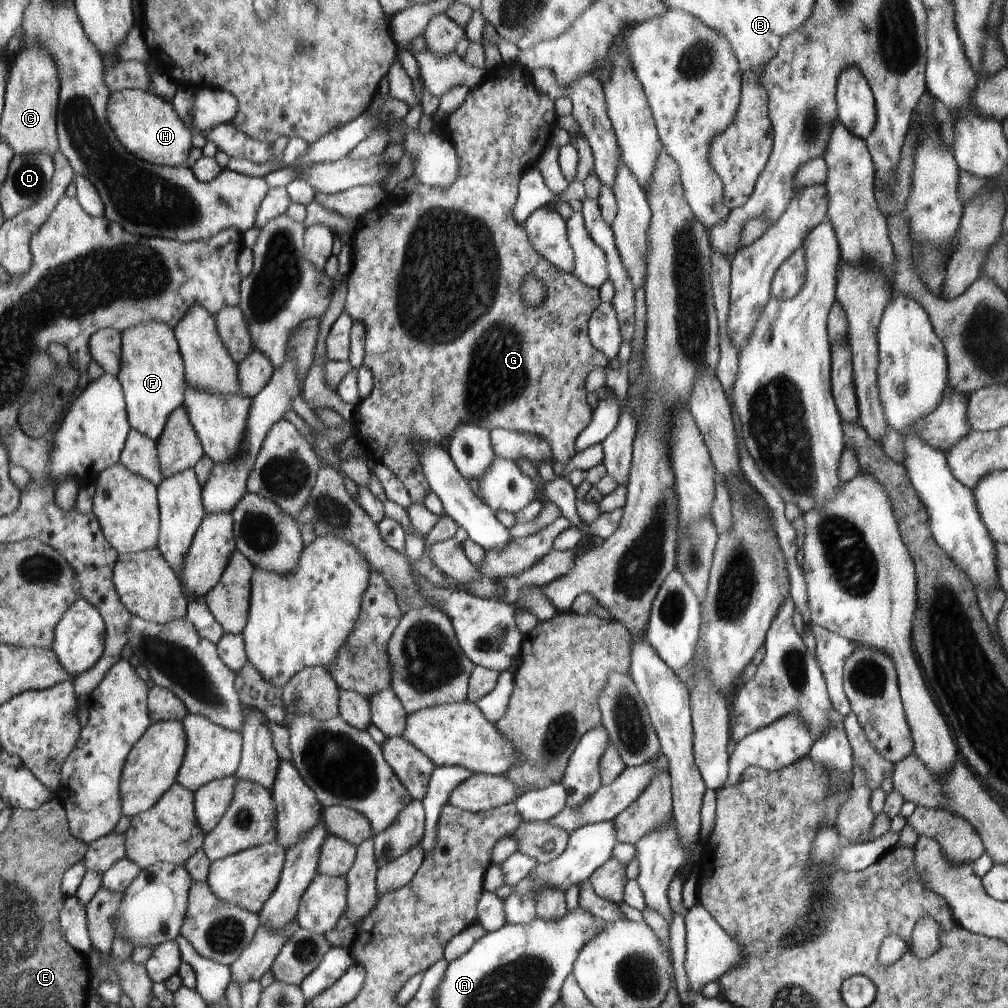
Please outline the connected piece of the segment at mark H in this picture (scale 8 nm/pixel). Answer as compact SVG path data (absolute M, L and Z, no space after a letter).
M124 89L110 92L106 120L118 136L120 144L132 156L158 166L184 166L192 150L192 134L180 120L171 102L164 102L158 96L140 89Z

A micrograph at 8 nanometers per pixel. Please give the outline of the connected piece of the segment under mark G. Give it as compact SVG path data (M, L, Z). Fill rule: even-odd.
M502 61L497 67L487 70L485 74L482 84L478 84L476 88L468 91L464 102L440 124L441 135L456 148L456 156L458 156L456 182L450 184L448 188L430 188L430 186L419 183L412 186L411 191L404 196L390 196L378 204L374 210L368 210L357 221L356 232L352 234L349 243L352 262L346 276L347 292L346 300L344 300L344 312L353 321L360 320L366 326L364 362L362 364L366 368L370 368L374 379L370 396L359 402L354 408L354 416L352 416L354 434L360 440L361 446L368 456L384 464L402 482L414 504L424 505L424 499L431 492L430 485L426 482L426 477L422 474L422 468L418 462L420 460L418 448L424 444L438 444L444 449L448 448L448 438L462 424L472 424L488 431L492 428L502 428L515 433L532 433L536 436L543 436L552 448L552 468L556 468L557 476L562 476L569 457L573 455L574 438L582 434L582 430L590 424L593 416L592 408L586 400L586 376L594 367L604 367L608 364L606 356L592 346L587 335L587 323L602 303L599 289L586 286L578 280L576 275L563 273L558 270L558 267L550 264L530 244L528 234L524 230L525 224L520 226L514 218L514 207L519 193L518 183L522 174L529 168L536 169L538 158L542 156L547 147L551 146L550 133L558 118L554 100L550 96L538 92L529 71L522 68L516 61L511 63ZM528 274L534 274L546 288L546 298L544 298L542 308L530 308L530 306L524 306L524 302L522 302L520 284Z

